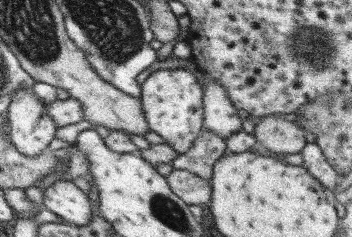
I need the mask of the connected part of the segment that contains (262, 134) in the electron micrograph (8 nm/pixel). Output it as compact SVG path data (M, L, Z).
M280 113L255 118L253 137L257 146L278 155L296 154L302 150L306 131L286 120Z

